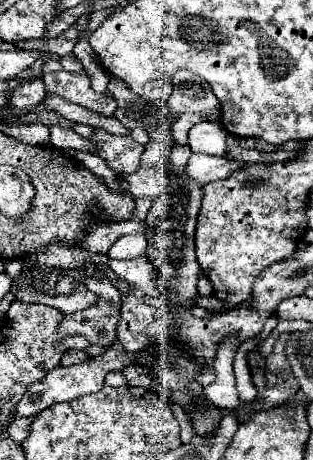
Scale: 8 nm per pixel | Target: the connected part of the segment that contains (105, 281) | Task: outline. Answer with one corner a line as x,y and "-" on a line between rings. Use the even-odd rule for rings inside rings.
107,277
88,278
87,288
98,294
98,304
72,316
66,316
58,328
60,334
82,334
90,344
110,346
116,338
120,320
120,292

